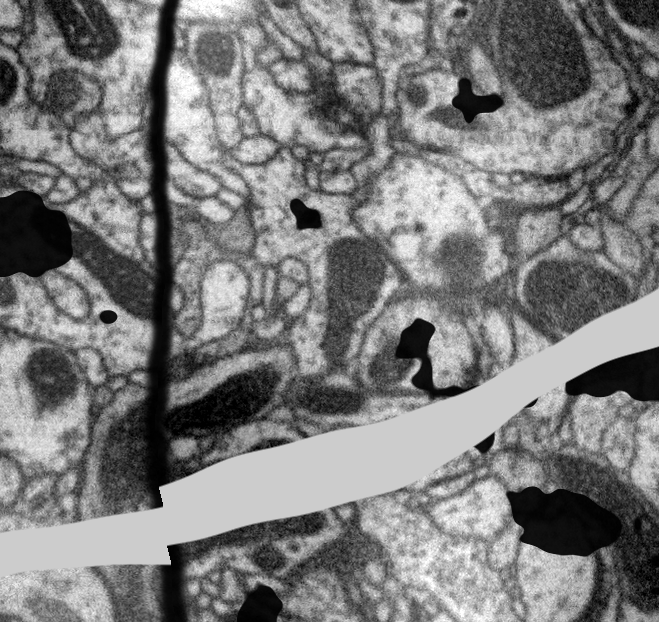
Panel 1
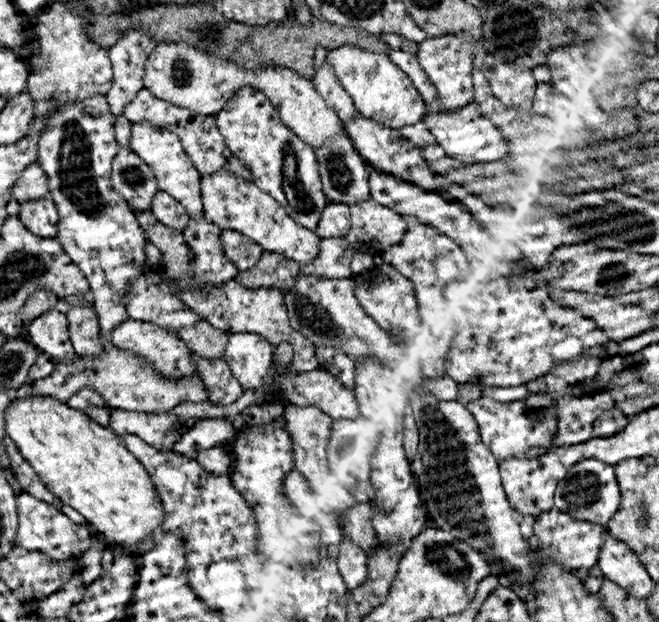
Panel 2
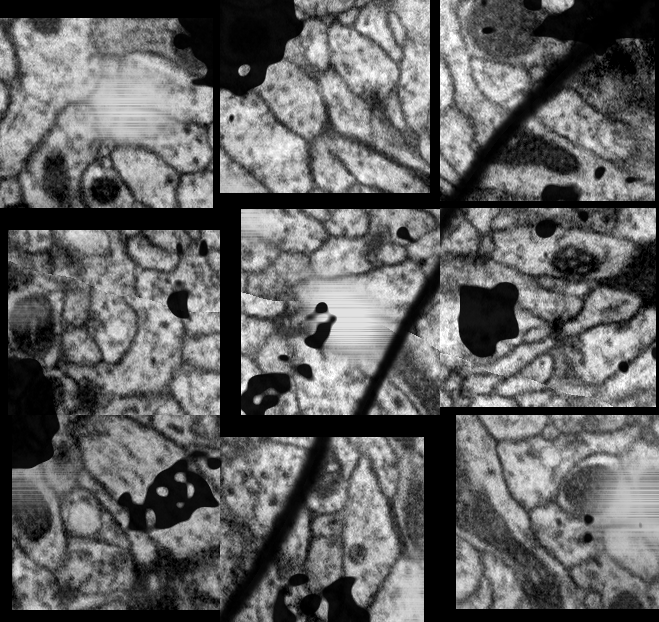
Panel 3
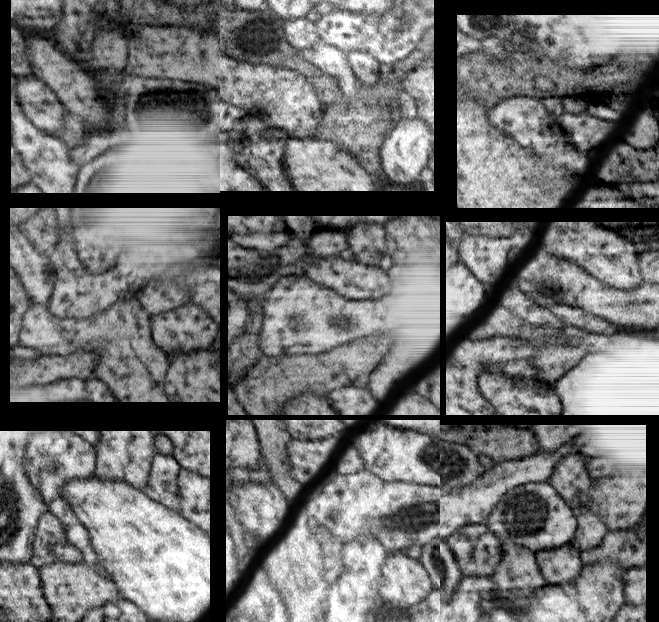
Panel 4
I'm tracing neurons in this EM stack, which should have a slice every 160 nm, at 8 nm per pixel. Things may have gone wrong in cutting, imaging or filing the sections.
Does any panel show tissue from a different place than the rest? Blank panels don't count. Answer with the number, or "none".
1

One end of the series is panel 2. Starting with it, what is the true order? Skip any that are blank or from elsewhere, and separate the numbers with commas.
2, 3, 4

